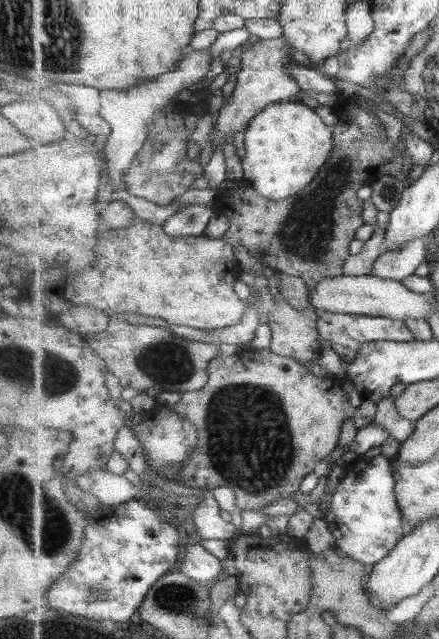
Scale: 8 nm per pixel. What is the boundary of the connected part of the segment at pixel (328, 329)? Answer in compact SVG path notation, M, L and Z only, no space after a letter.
M321 309L316 311L320 335L325 340L329 340L331 348L341 355L345 366L355 361L355 357L359 356L359 349L361 349L365 343L371 341L411 342L415 340L415 334L413 334L411 328L409 328L403 320L395 320L381 316L333 313Z

